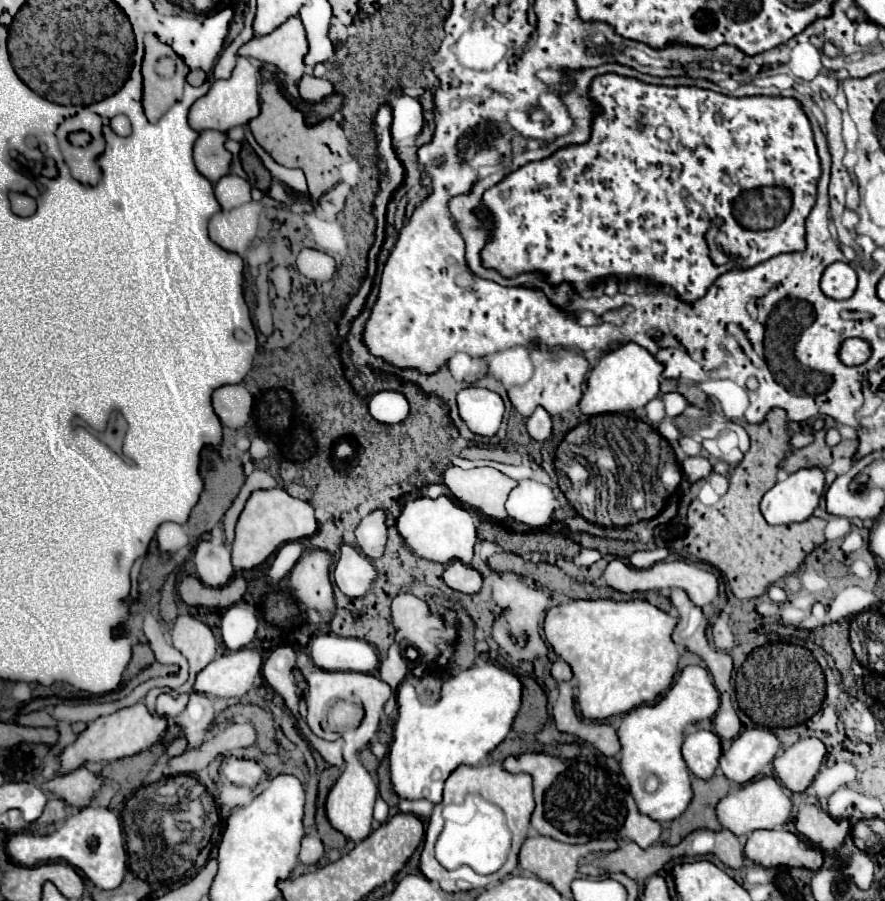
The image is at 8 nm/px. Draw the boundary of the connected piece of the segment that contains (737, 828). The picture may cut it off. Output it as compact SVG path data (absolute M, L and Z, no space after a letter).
M761 777L745 783L737 791L729 793L717 805L719 823L735 835L749 835L755 829L779 829L787 823L791 815L791 799L785 795L783 787L773 777Z

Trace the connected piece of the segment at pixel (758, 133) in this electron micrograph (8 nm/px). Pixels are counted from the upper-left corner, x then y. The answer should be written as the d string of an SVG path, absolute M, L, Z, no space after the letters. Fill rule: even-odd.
M613 73L599 75L599 77L593 79L591 97L603 107L603 113L599 117L595 117L595 121L593 121L593 131L591 131L589 143L573 145L573 147L557 151L549 159L527 163L521 169L513 171L509 177L505 177L499 185L495 185L493 189L489 189L483 195L483 207L489 209L491 215L493 215L493 241L487 243L485 249L481 251L481 259L483 259L485 267L497 269L505 277L513 277L513 275L523 273L523 271L543 271L543 273L547 273L547 279L551 283L569 281L577 291L583 291L587 285L597 283L601 279L607 279L611 275L613 277L641 277L641 279L651 279L659 285L669 285L683 301L691 303L691 301L697 301L699 297L703 297L707 293L707 289L711 287L711 283L727 271L725 265L715 265L709 259L709 247L707 247L707 241L705 241L705 233L707 233L707 229L709 229L709 225L715 217L723 217L723 225L719 227L719 247L723 251L731 253L733 257L741 259L741 261L737 261L737 267L753 267L761 261L771 259L773 255L805 249L805 219L807 219L809 211L815 205L817 181L821 177L821 161L819 161L819 155L817 155L817 149L815 149L809 119L801 111L801 107L795 99L791 99L791 97L741 97L741 99L737 99L737 97L727 97L727 95L721 95L721 93L715 93L715 91L705 91L705 89L695 89L695 87L647 85L647 83L641 83L637 79L619 77L619 75L613 75ZM661 125L671 129L673 137L669 141L657 139L655 133ZM763 185L781 185L781 187L791 189L793 207L791 207L789 215L785 217L785 221L779 223L777 227L773 227L769 231L747 231L733 217L733 199L741 191L763 187Z

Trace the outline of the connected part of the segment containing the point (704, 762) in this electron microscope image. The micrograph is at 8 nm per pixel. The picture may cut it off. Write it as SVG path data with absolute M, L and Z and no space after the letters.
M695 731L685 737L683 757L693 775L699 779L711 779L719 767L721 739L711 731Z

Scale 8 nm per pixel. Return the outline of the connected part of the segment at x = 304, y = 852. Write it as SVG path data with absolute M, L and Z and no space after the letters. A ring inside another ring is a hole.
M309 831L307 837L301 841L301 863L309 869L315 869L321 859L325 857L325 847L315 831Z

